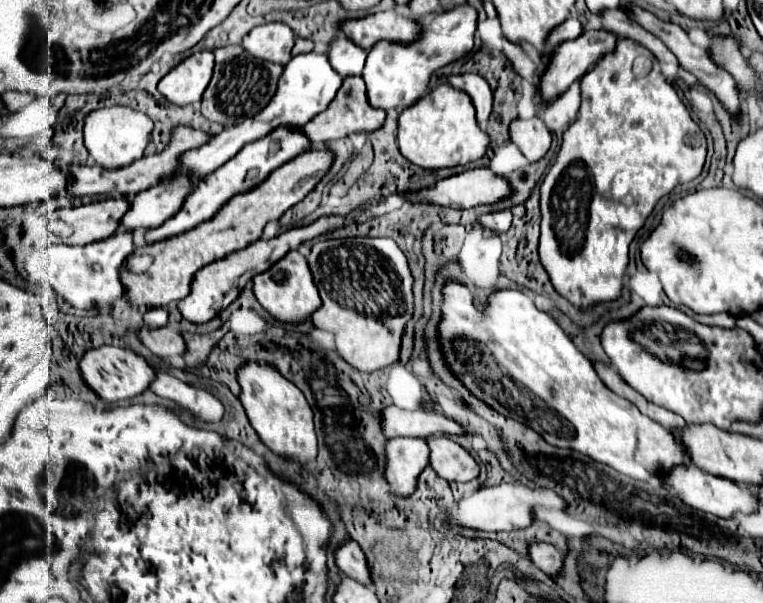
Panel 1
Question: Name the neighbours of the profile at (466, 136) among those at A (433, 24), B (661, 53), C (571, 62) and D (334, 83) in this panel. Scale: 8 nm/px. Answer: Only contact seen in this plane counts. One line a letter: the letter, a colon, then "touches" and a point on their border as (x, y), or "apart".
A: touches (414, 102)
B: apart
C: apart
D: apart

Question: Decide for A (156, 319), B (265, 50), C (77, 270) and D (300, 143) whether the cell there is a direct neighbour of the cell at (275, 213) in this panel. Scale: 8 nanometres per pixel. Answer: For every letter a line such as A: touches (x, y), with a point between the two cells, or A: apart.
A: touches (155, 307)
B: apart
C: touches (120, 280)
D: touches (229, 199)

